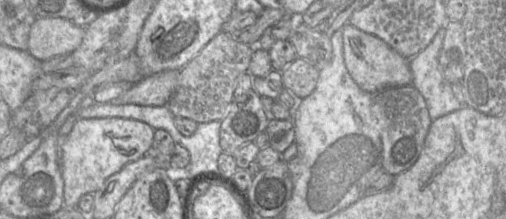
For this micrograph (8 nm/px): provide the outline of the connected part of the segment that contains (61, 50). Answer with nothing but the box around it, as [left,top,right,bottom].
[29,17,85,62]

